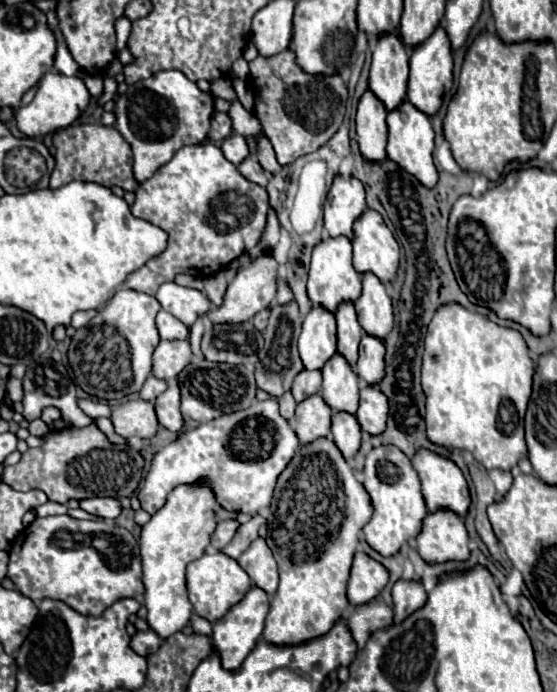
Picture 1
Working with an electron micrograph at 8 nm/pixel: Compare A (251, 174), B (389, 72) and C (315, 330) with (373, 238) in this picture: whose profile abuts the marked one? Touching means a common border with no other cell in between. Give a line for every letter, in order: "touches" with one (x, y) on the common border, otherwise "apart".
A: apart
B: apart
C: apart

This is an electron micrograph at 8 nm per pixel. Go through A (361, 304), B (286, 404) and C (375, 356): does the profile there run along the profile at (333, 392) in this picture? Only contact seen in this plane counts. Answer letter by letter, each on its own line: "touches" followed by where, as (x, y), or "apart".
A: apart
B: apart
C: touches (357, 374)

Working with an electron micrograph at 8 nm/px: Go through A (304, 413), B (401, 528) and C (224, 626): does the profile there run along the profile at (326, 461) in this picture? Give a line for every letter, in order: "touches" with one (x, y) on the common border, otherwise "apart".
A: touches (317, 438)
B: touches (371, 504)
C: touches (266, 615)

